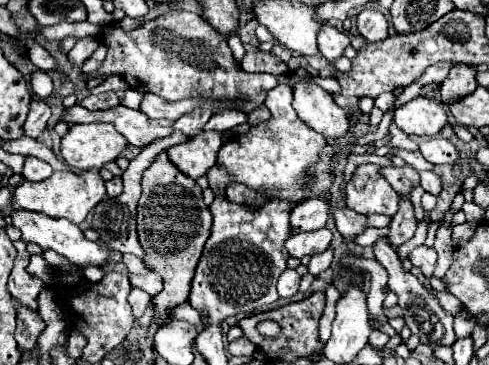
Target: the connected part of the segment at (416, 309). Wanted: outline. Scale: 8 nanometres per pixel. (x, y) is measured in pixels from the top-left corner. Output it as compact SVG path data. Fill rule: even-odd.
M378 239L378 241L374 243L374 255L376 255L376 259L386 267L386 271L388 271L388 275L390 275L390 277L388 277L388 287L390 287L392 293L398 295L398 305L400 305L400 309L402 309L402 317L404 317L406 325L410 327L410 331L420 337L420 343L432 345L432 347L436 347L436 345L448 345L448 347L454 345L456 333L454 333L454 327L452 327L452 315L450 315L448 311L440 309L438 299L420 283L420 279L418 279L416 275L412 275L412 273L408 273L408 271L402 269L402 261L400 261L400 257L396 255L396 251L394 251L384 239ZM436 319L442 323L444 335L442 335L442 339L440 339L438 343L430 343L430 333L432 333L432 327L434 327Z

